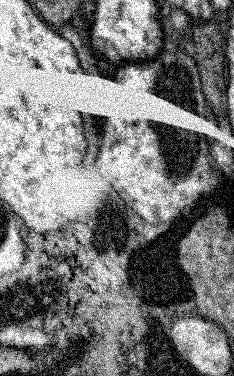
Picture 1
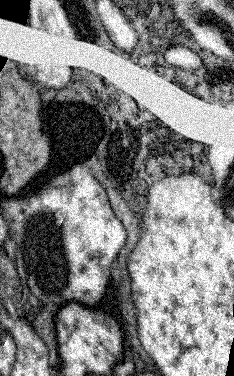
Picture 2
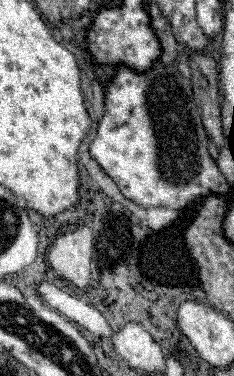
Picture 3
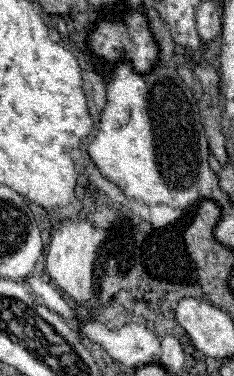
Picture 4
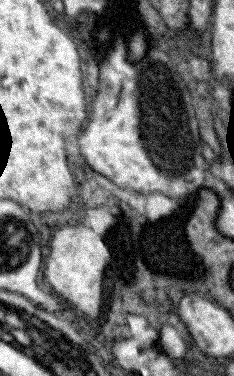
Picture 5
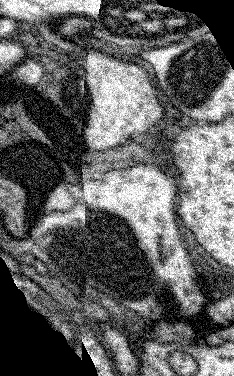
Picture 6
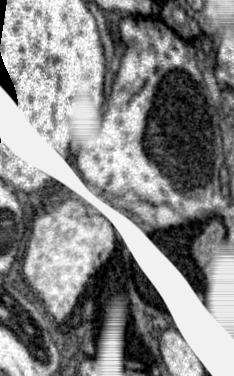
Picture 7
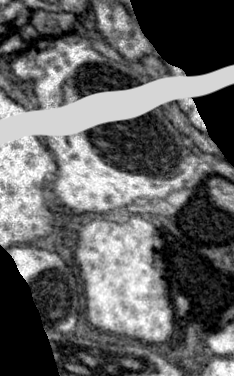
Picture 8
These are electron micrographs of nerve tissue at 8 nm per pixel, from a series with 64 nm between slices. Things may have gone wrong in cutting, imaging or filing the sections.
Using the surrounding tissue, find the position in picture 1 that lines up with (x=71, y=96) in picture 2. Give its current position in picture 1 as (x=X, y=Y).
(x=168, y=312)

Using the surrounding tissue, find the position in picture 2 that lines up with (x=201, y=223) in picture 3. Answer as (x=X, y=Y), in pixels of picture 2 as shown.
(x=28, y=169)

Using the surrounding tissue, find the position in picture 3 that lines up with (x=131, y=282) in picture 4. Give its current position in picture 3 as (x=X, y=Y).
(x=132, y=283)

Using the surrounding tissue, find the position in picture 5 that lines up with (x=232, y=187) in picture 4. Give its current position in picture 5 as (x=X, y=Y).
(x=228, y=171)

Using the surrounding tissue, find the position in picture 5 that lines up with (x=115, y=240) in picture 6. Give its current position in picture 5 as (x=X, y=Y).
(x=149, y=121)

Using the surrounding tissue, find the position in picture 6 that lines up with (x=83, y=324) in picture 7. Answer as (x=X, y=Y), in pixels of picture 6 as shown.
(x=57, y=84)

